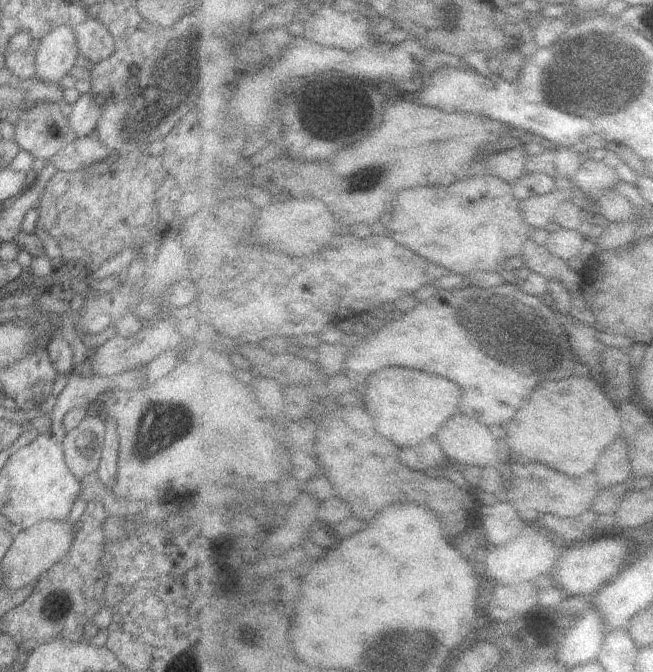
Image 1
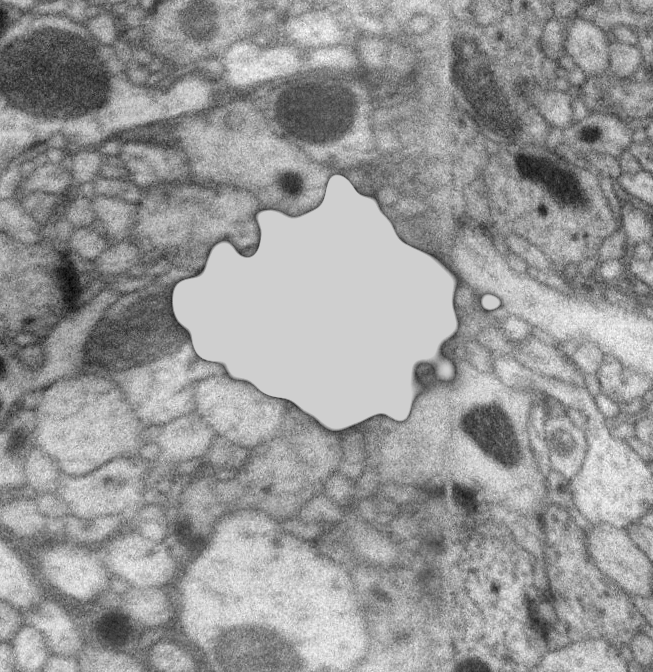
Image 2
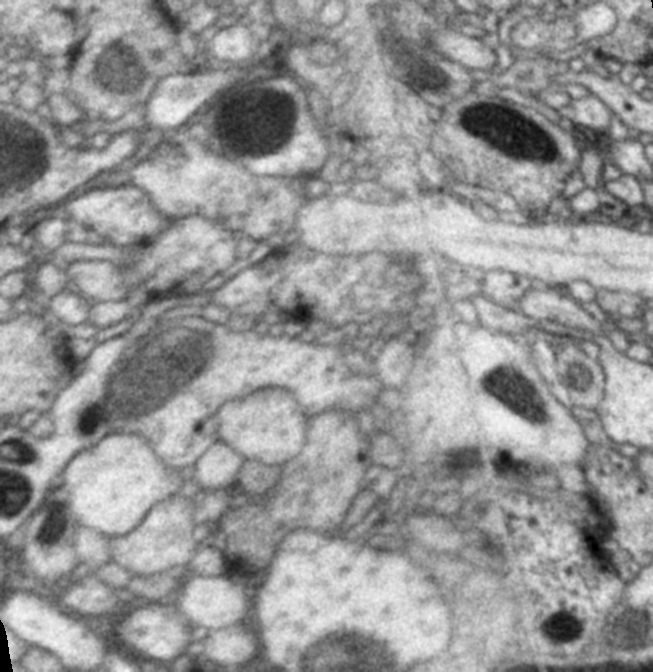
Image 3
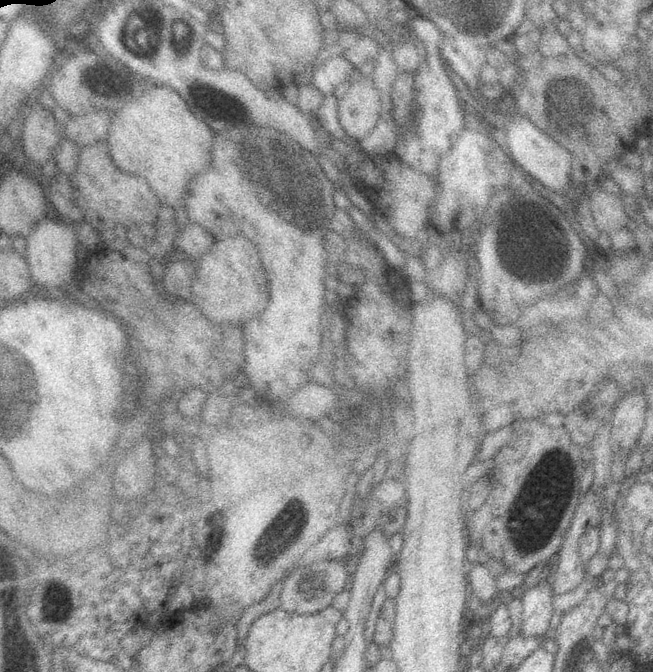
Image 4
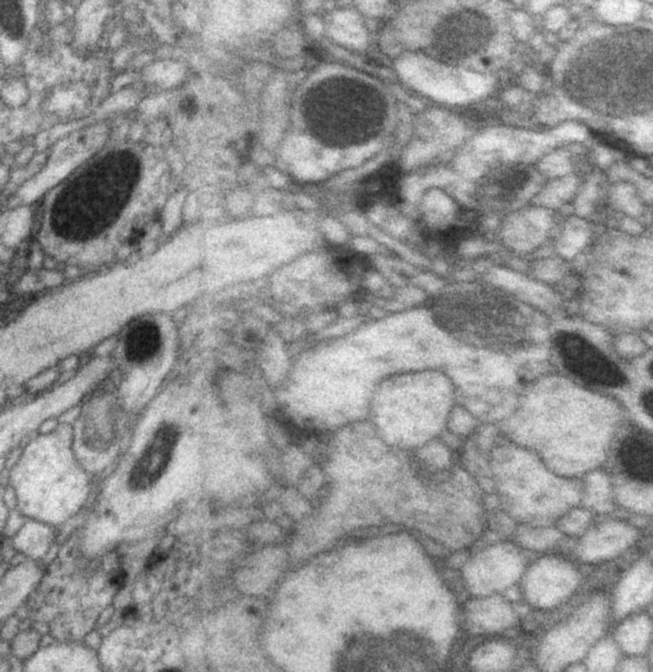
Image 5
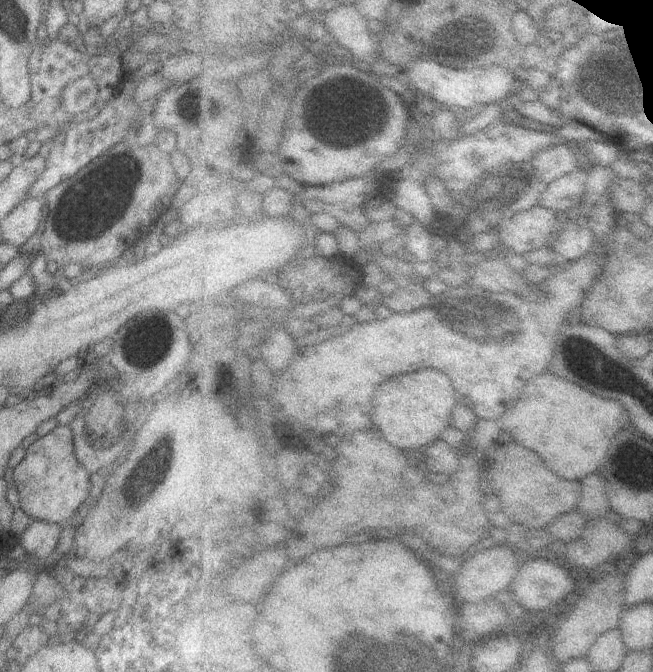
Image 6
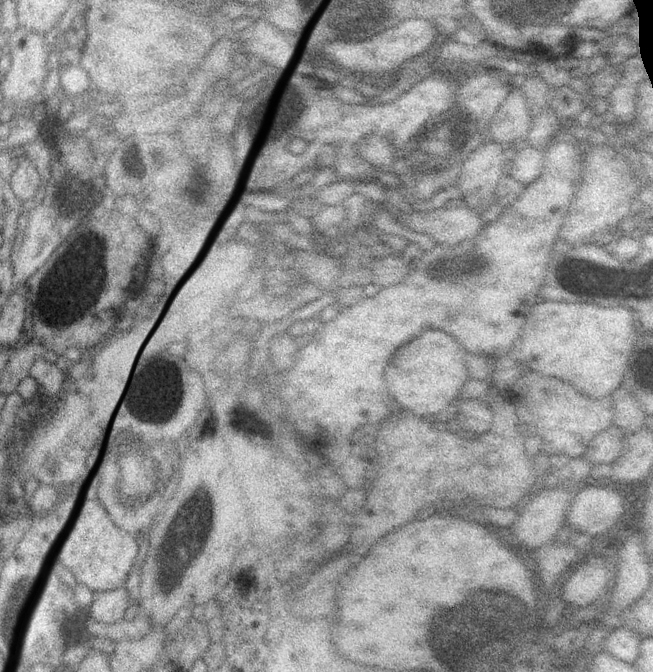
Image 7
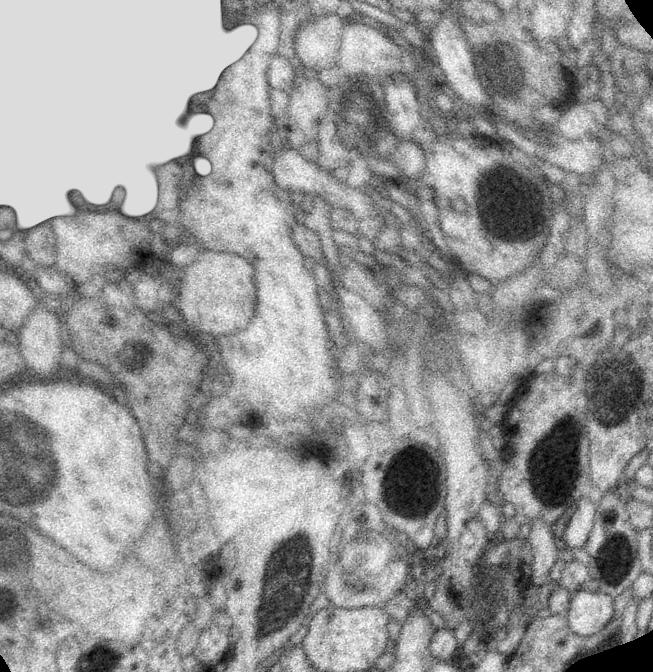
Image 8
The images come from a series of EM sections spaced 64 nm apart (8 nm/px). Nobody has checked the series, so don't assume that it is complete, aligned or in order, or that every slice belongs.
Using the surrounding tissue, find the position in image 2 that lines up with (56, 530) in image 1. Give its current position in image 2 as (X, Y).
(596, 530)

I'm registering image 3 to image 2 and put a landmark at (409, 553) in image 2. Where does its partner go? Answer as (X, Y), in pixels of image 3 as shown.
(463, 524)

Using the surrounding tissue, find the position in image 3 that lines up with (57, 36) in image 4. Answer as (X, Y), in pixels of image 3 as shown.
(3, 576)

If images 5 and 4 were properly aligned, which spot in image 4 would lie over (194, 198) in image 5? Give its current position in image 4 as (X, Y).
(502, 411)

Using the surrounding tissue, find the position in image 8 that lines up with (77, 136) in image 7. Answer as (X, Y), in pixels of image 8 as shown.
(651, 349)

